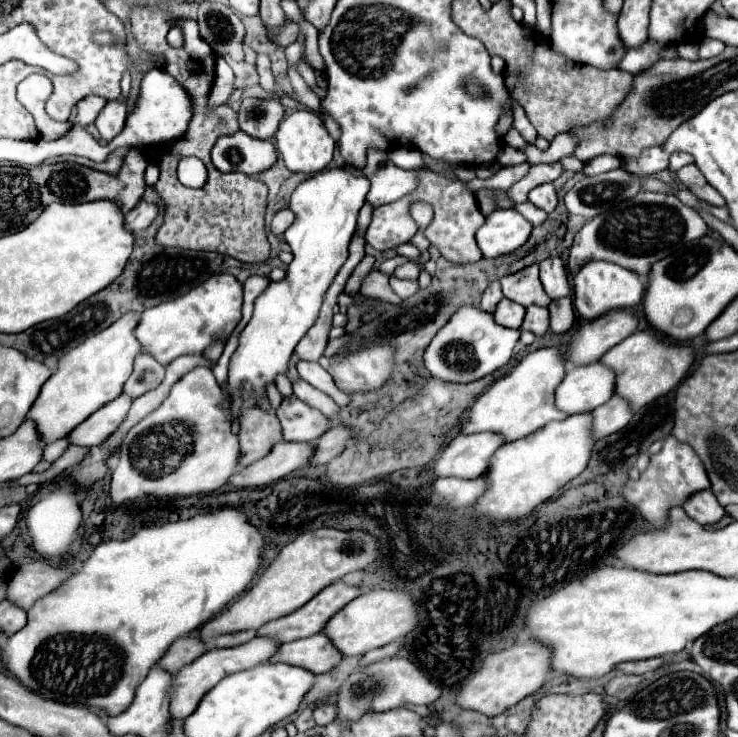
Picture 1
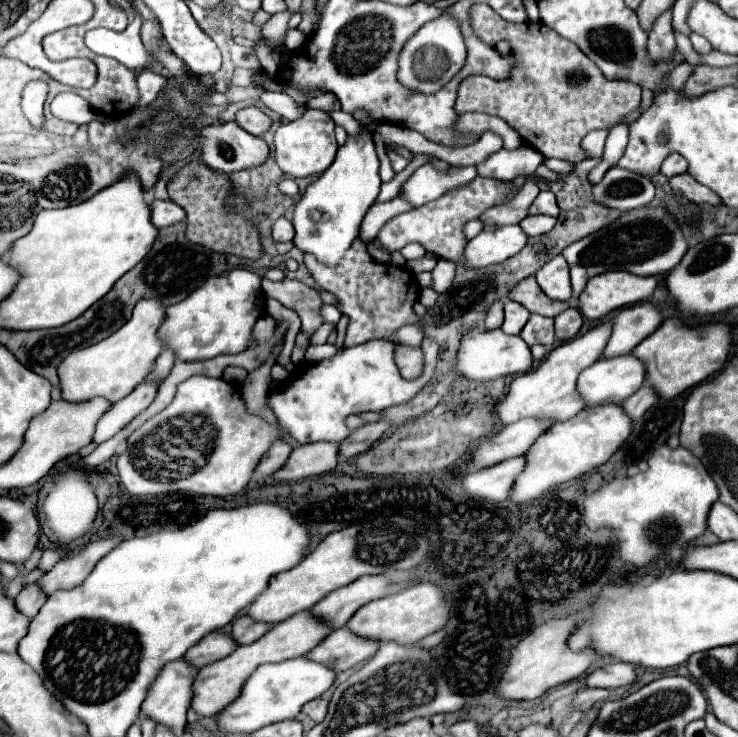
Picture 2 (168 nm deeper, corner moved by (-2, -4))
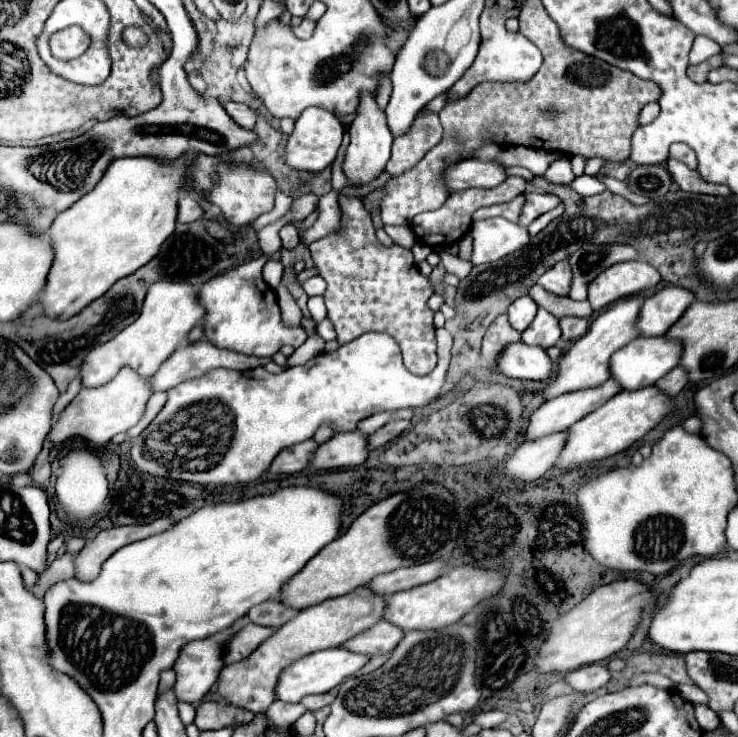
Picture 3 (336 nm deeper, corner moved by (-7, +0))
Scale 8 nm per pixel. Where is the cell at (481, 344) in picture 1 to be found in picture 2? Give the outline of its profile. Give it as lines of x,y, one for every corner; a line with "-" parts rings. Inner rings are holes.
475,330
463,338
457,356
457,372
469,380
495,380
509,374
523,374
533,366
533,356
521,336
509,336
503,330

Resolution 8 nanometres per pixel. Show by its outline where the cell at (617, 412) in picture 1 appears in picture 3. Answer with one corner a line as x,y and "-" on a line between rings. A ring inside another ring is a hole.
676,366
672,372
668,372
666,376
662,376
654,386
660,388
660,392
664,392
666,396
674,398
686,384
688,384
686,370
682,366

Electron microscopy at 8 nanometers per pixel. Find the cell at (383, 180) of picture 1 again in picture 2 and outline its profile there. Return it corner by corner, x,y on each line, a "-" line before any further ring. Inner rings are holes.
425,164
417,168
403,184
403,196
415,206
423,206
455,188
467,186
475,176
477,168
473,166
451,166
447,170
437,170
433,164

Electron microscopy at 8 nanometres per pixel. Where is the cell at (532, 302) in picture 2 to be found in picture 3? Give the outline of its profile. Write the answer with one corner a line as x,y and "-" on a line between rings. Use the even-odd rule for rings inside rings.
534,284
528,290
528,296
544,310
548,310
550,314
554,314
556,318
564,318
564,316
580,316
580,318
588,318
592,314
590,304
584,302
576,302
568,296
556,296
552,292
544,292
544,288
540,288
540,284

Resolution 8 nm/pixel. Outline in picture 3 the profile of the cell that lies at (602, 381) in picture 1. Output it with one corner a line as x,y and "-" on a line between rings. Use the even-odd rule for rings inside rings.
664,336
636,338
612,354
610,378
614,378
622,390
640,390
644,386
652,386
656,384
656,380
660,380
664,374
678,366
680,354
682,346
678,344
678,340
664,340

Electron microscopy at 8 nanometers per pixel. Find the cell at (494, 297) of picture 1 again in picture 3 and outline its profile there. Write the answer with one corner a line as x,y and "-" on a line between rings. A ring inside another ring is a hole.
500,314
488,328
484,340
482,340
482,360
484,364
494,370
496,368
496,358
502,352
502,348
510,342
518,342
520,340
520,332
516,332
510,322
508,322
508,314

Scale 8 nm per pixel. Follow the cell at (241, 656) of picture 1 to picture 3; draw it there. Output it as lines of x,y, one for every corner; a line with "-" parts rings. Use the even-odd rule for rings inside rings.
356,588
350,594
328,598
316,606
308,606
300,610
296,618
280,626
248,658
236,664
222,666
220,676
218,676
218,694
228,704
250,710
252,714
266,712
266,708
276,700
274,686
276,686
276,680
282,668
286,668
288,664
292,664
294,660
306,654
340,646
344,640
350,640
352,636
360,634
362,630
382,620
382,612
384,612
384,596
378,596
366,588

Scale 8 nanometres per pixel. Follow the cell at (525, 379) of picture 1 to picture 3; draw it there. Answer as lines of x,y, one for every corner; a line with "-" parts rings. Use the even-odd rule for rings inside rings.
624,298
618,300
616,304
610,304
610,308
606,308
598,318
592,320
588,332
578,338
562,356
558,362
558,374
554,378
550,378
544,386
544,400
552,400
560,394
566,392
574,392
574,390
582,390
582,388
596,388
600,384
604,384
610,376
608,376
608,360
610,356
622,348
624,344
628,344
630,340
634,340
638,336
634,322
636,316
640,312
644,298

